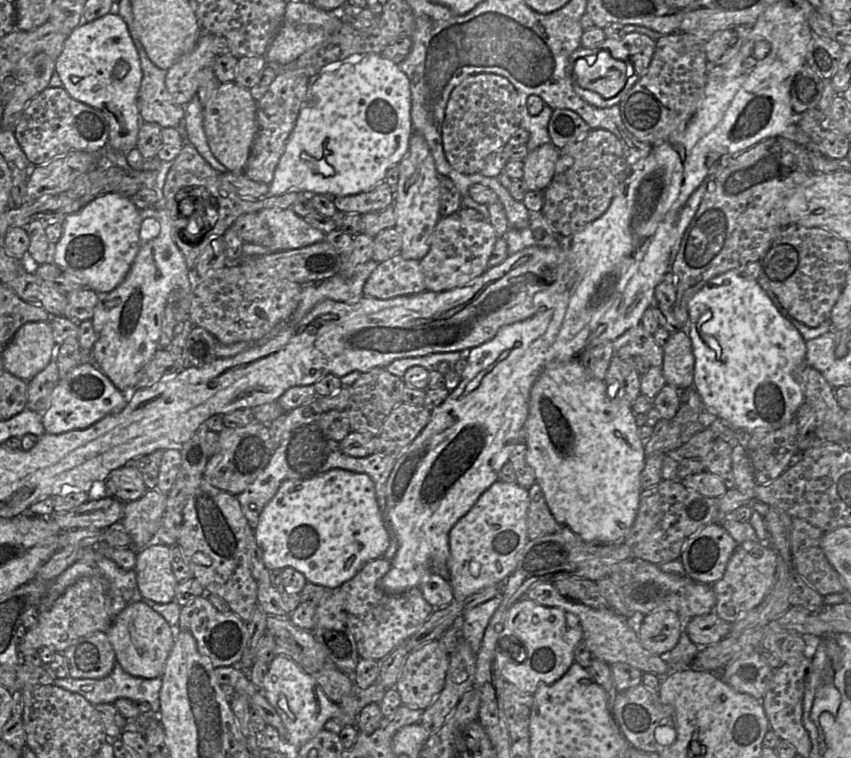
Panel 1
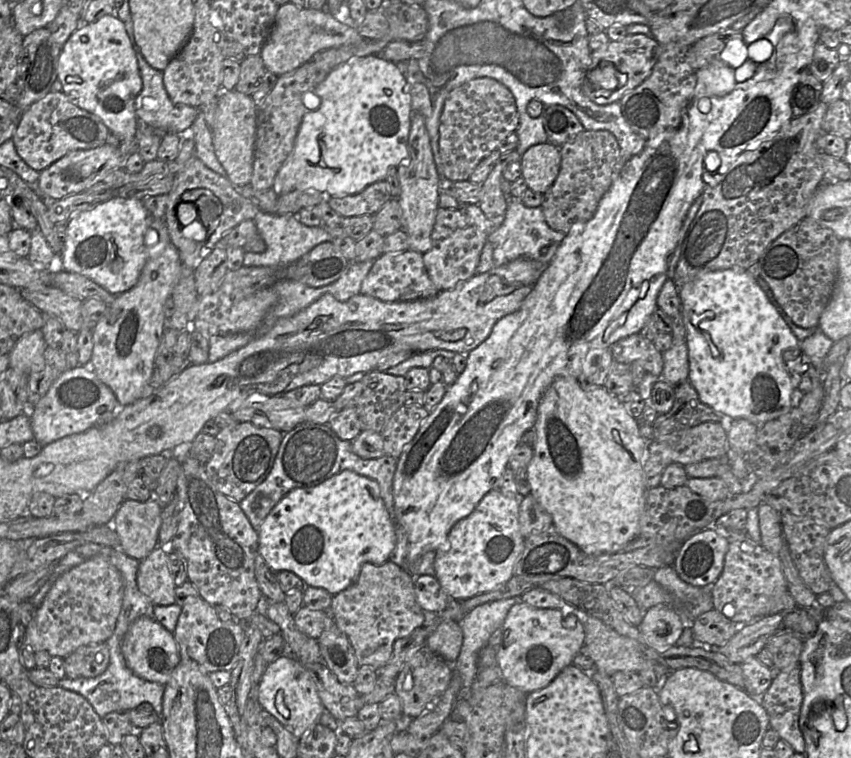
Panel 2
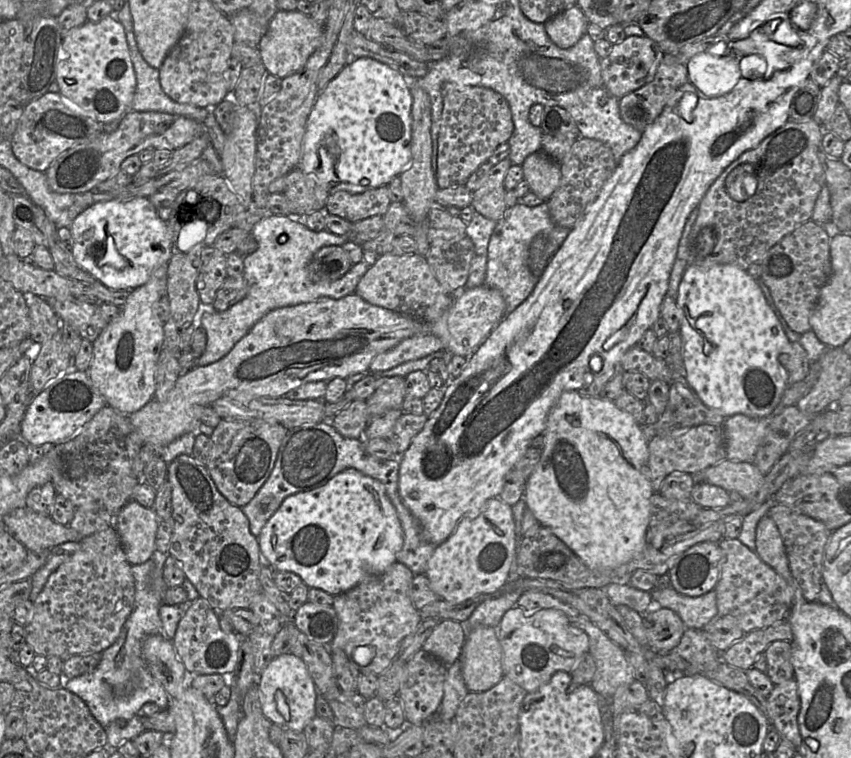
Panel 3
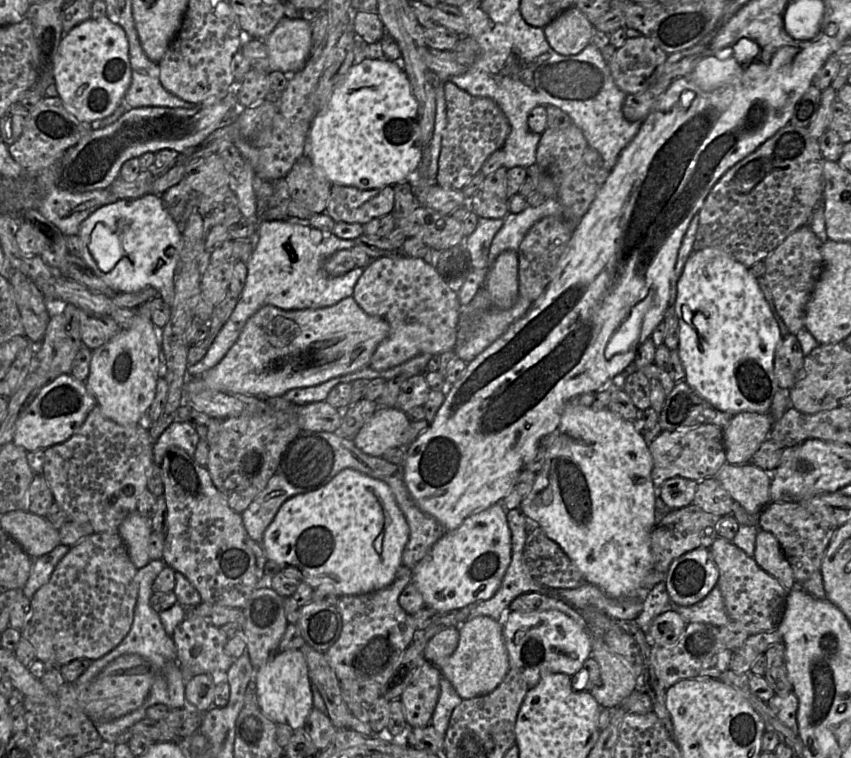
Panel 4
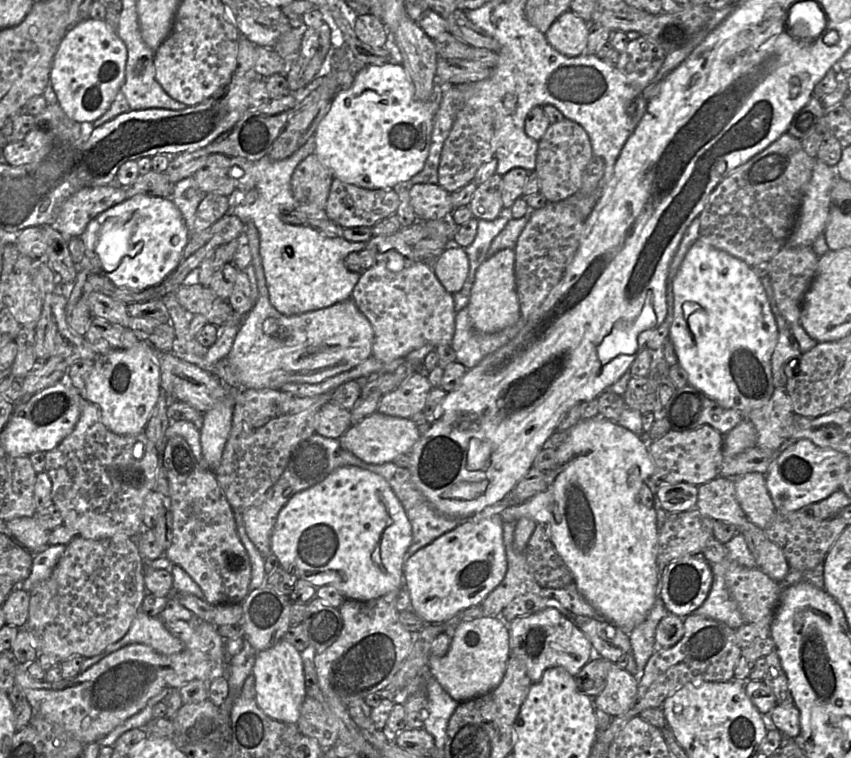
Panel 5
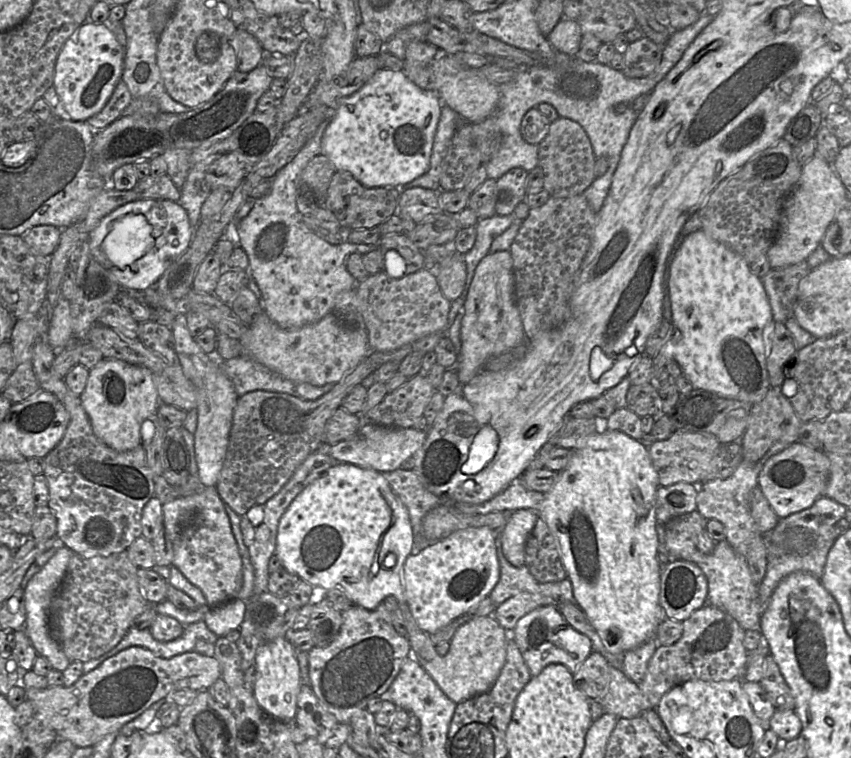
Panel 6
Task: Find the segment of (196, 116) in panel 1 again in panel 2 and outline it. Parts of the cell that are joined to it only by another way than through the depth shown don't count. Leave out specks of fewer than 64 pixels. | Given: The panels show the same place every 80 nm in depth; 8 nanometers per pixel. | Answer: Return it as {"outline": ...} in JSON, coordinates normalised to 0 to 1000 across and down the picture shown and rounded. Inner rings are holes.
{"outline":[[[235,146],[226,162],[223,170],[229,190],[229,206],[234,208],[246,223],[267,234],[266,226],[257,214],[250,191],[249,170],[242,162],[240,150]]]}

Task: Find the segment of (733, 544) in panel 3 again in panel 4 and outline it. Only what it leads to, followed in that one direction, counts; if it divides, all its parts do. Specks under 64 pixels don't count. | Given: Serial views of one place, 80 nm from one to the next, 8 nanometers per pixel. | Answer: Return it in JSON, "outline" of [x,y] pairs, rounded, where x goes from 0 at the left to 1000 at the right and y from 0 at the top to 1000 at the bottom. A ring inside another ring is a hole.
{"outline":[[[844,708],[833,726],[845,753],[843,773],[857,817],[868,821],[881,838],[912,831],[918,821],[927,780],[860,714]]]}

